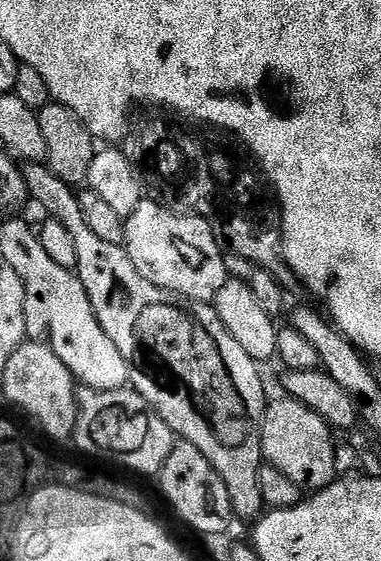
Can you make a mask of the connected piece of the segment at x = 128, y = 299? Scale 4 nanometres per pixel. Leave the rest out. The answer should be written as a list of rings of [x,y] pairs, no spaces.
[[[27,163],[21,169],[21,174],[26,183],[27,197],[33,203],[35,200],[70,235],[70,240],[74,243],[76,275],[89,296],[94,316],[100,322],[101,328],[129,364],[129,385],[158,413],[159,418],[171,428],[175,437],[192,442],[192,446],[196,446],[196,450],[200,450],[200,454],[204,454],[204,458],[212,462],[216,474],[220,474],[228,490],[228,498],[232,502],[235,517],[239,521],[241,519],[250,520],[249,522],[257,521],[264,512],[260,494],[260,470],[264,467],[262,415],[268,407],[267,385],[262,380],[257,383],[239,383],[228,374],[214,340],[207,332],[202,332],[198,320],[202,316],[206,316],[206,320],[208,318],[212,320],[215,313],[213,307],[192,302],[183,295],[172,294],[168,290],[149,286],[132,288],[133,268],[126,248],[121,244],[104,242],[96,238],[96,234],[92,234],[88,222],[84,222],[84,210],[79,193],[68,182],[64,182],[64,178],[56,178],[49,164]]]

